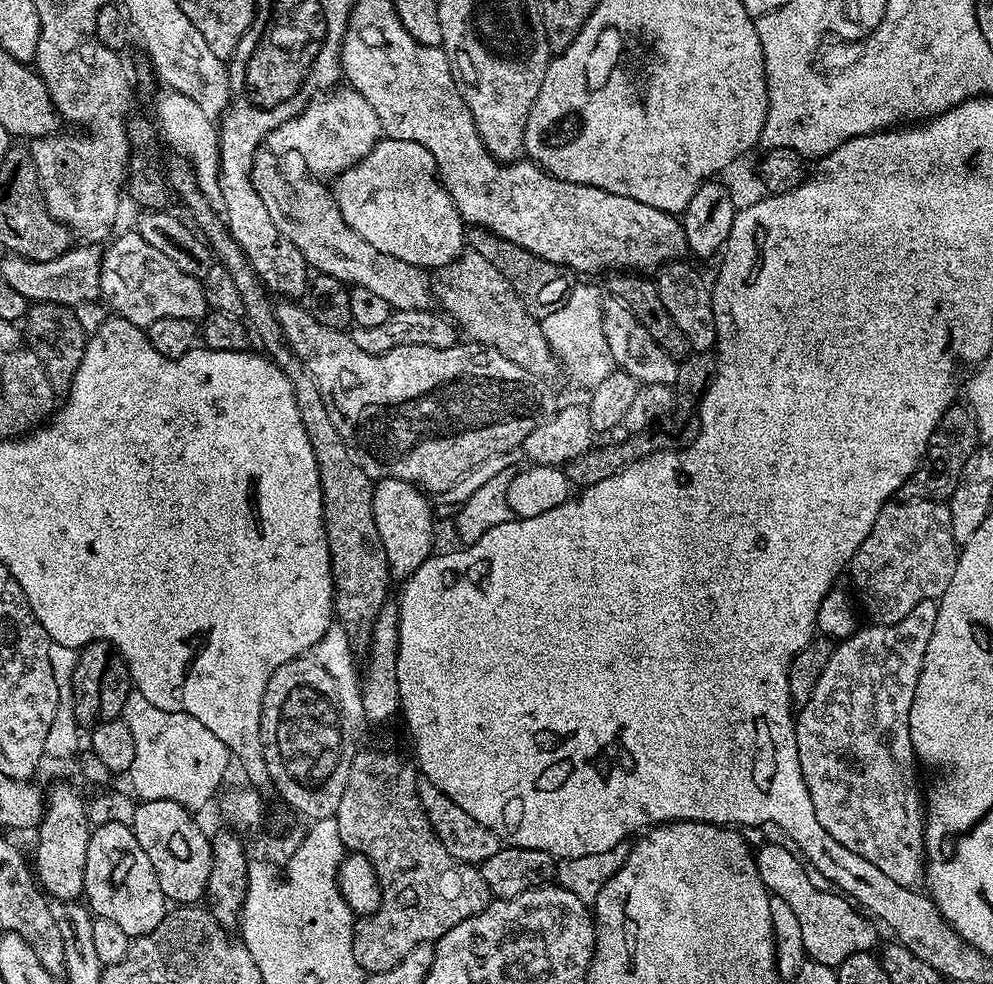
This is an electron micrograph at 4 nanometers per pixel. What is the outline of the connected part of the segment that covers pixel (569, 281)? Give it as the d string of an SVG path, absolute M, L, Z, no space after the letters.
M469 227L466 240L471 251L482 254L482 258L486 258L486 262L491 262L497 268L498 274L502 274L502 278L510 282L510 286L531 316L543 318L553 314L567 300L572 288L578 283L577 273L572 269L563 268L561 264L554 262L546 262L546 258L538 258L538 254L530 254L530 250L514 246L514 242L506 242L506 238L485 228Z

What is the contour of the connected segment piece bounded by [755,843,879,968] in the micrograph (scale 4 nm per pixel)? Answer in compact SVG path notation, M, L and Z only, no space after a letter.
M781 844L758 848L756 865L764 888L789 903L790 910L797 915L805 955L815 964L837 968L850 954L873 951L879 927L841 893L811 885L807 865L793 849Z

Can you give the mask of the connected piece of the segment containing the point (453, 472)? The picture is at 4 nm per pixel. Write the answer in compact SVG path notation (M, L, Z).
M292 298L281 299L279 303L275 305L278 326L282 326L282 334L290 346L290 350L294 350L294 354L298 354L302 366L306 366L306 370L310 370L314 382L318 384L318 394L322 394L322 403L325 404L326 411L330 413L330 418L334 421L338 434L342 434L342 442L346 442L354 462L358 462L358 466L362 466L362 470L366 470L366 474L374 482L386 478L398 478L402 482L410 482L419 486L428 494L450 490L450 486L454 486L459 479L464 478L468 472L472 472L475 467L480 466L487 459L493 459L504 452L519 449L524 443L526 434L530 434L530 430L541 428L558 410L556 396L548 389L549 381L547 379L530 374L530 371L524 370L515 362L510 362L509 358L504 358L490 346L475 342L465 342L466 344L458 342L452 348L407 344L398 346L386 354L366 354L366 350L361 350L352 341L351 335L347 331L322 326L312 313L308 312L303 303Z

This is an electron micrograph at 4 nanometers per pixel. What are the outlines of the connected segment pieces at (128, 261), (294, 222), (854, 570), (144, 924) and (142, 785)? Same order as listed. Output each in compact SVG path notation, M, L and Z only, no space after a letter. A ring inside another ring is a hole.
M135 230L118 236L102 252L100 296L103 303L115 315L145 330L150 322L158 322L158 318L203 321L209 311L203 283L170 262L162 250L154 250L154 246L150 246L150 242L146 242L146 238L142 238Z
M264 146L252 160L250 179L262 202L266 202L270 218L274 218L281 236L302 250L309 269L322 275L332 275L347 286L371 290L397 312L427 309L431 305L428 303L434 300L433 277L428 277L431 275L425 269L410 262L402 262L390 254L374 250L366 238L362 238L344 221L333 189L328 187L320 192L321 181L301 164L300 157L295 154L281 154ZM307 228L320 229L304 232Z
M893 499L884 504L866 542L858 546L850 565L850 579L872 624L893 624L918 602L939 601L954 578L958 545L950 526L947 503L938 500Z
M118 822L98 824L91 829L83 899L96 916L110 918L130 938L150 934L170 910L170 901L162 894L162 886L158 886L158 874L154 874L146 850L138 846L131 827Z
M135 690L126 698L122 718L126 726L130 726L130 734L134 734L134 762L126 776L132 779L132 788L141 801L169 800L189 810L197 810L217 799L216 791L230 765L230 753L212 731L198 722L198 718L158 710L158 706L150 706L150 702Z

